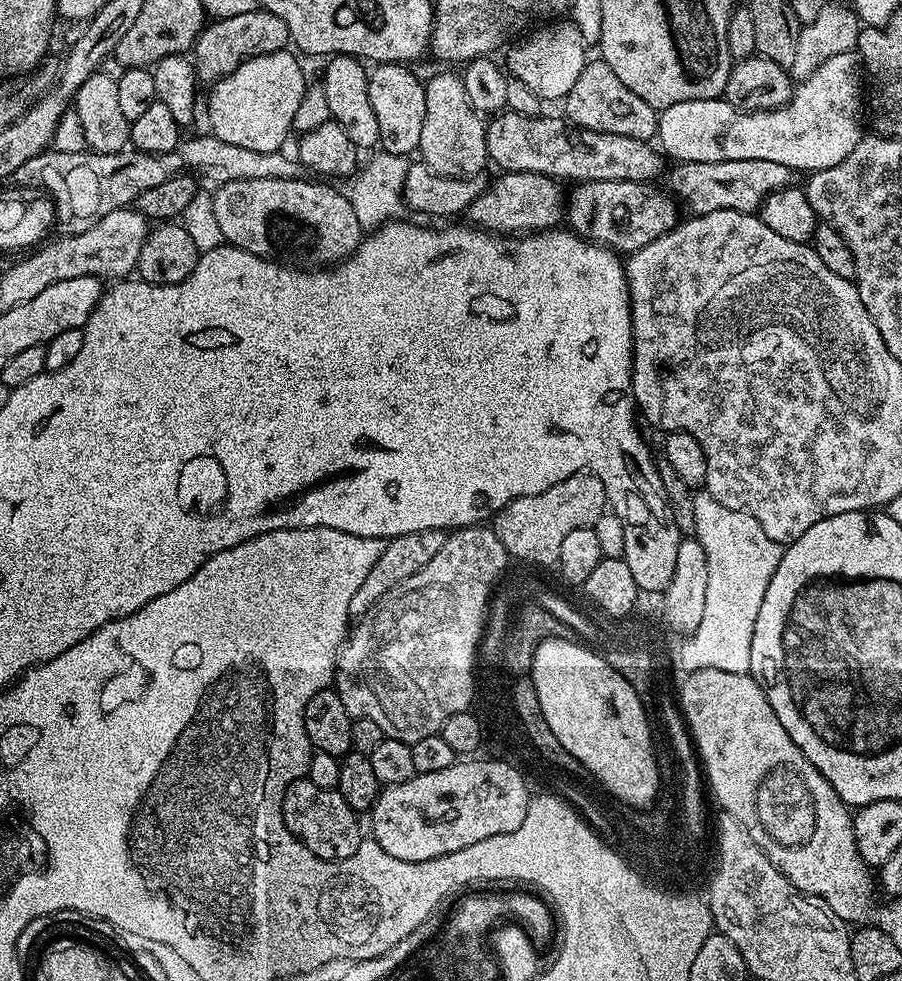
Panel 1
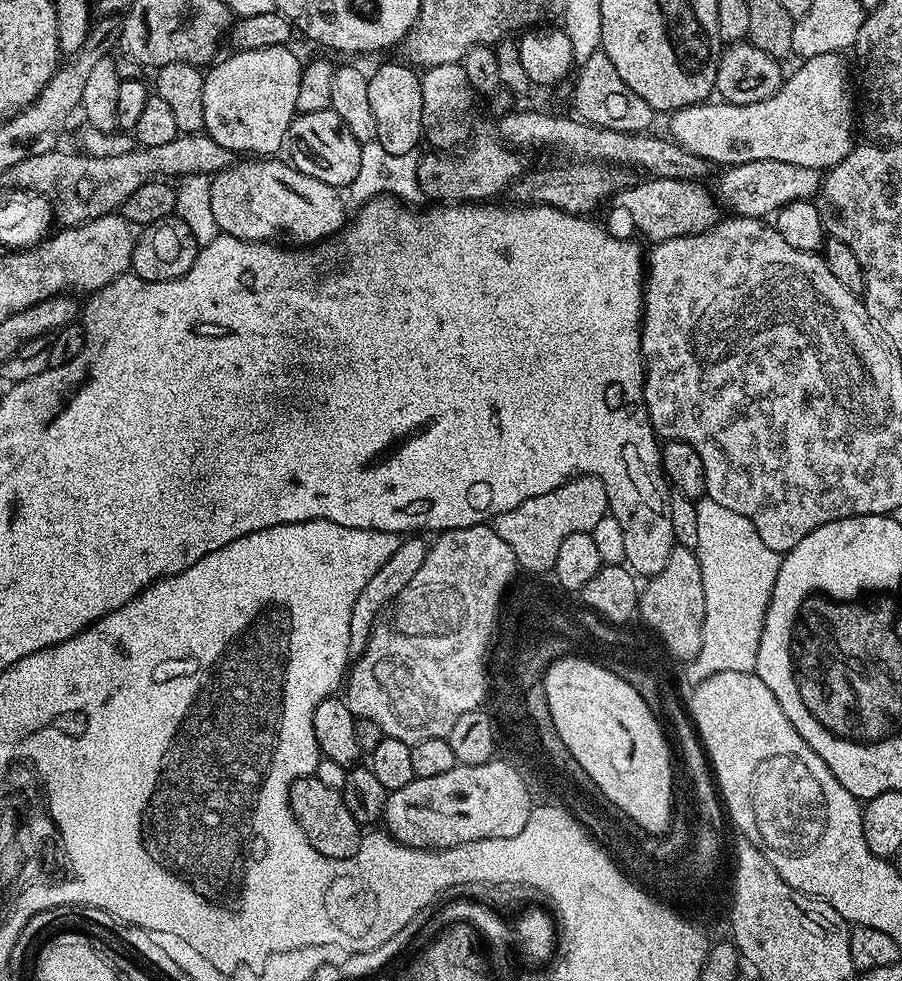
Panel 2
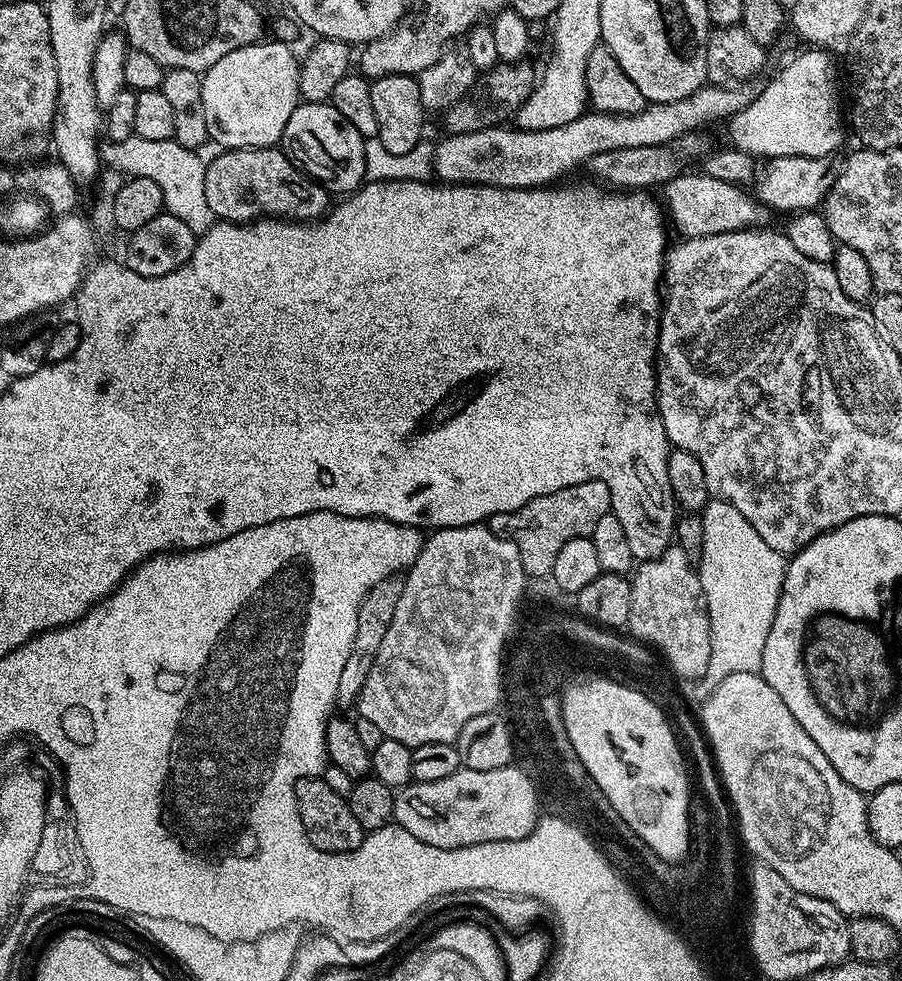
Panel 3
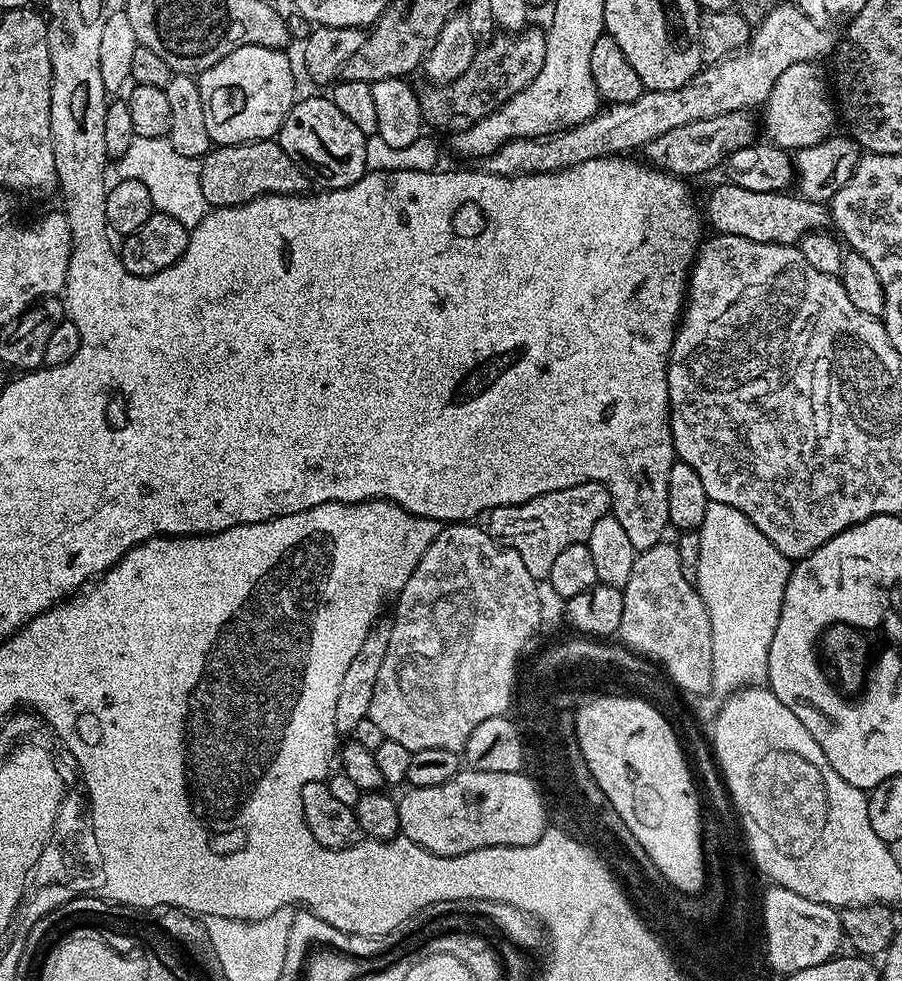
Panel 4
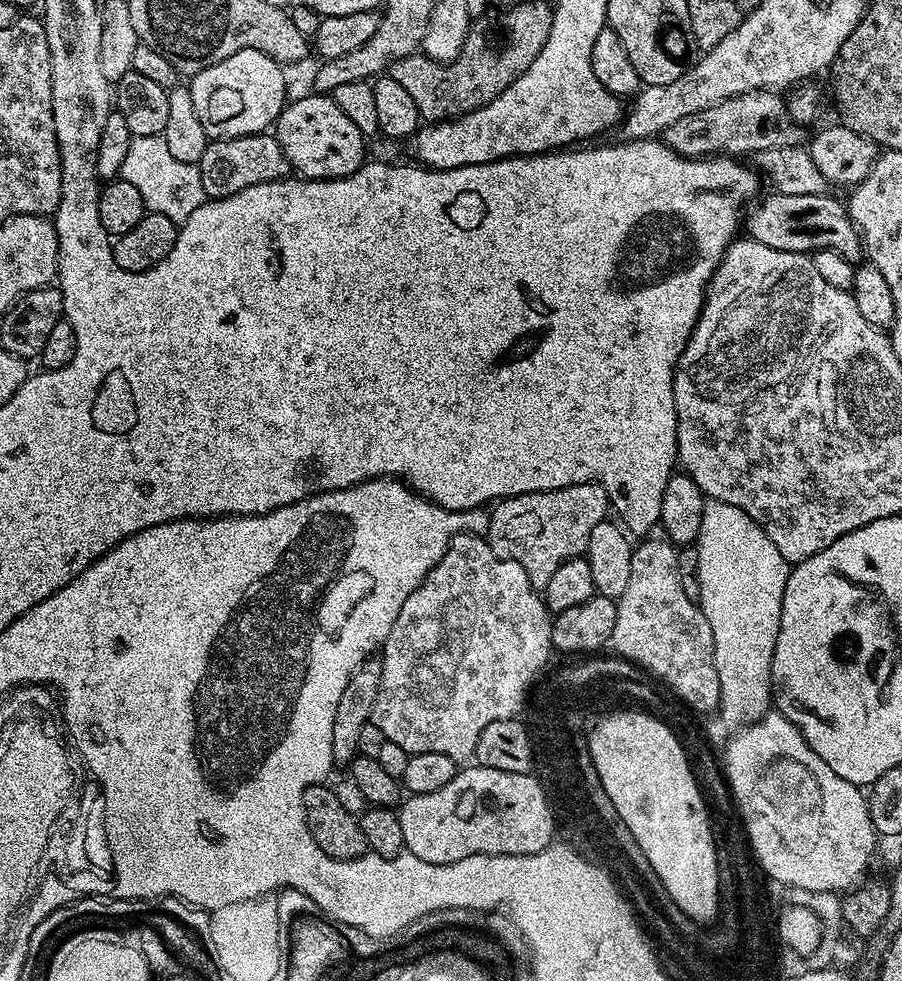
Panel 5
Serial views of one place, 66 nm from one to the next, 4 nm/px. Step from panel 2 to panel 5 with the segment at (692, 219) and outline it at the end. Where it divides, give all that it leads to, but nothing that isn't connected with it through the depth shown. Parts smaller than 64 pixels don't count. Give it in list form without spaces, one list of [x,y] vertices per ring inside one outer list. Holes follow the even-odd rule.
[[[824,192],[818,195],[770,194],[757,207],[751,205],[747,209],[744,226],[748,228],[747,233],[751,239],[771,249],[786,250],[788,253],[811,254],[830,249],[842,254],[853,264],[863,257],[863,241],[842,200],[838,201]]]

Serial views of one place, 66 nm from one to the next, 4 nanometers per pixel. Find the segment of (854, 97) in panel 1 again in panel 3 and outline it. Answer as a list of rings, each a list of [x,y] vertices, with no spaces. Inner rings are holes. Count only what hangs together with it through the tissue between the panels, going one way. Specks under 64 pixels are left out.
[[[812,46],[796,56],[740,112],[727,121],[727,143],[757,158],[832,156],[844,144],[846,116],[840,113],[836,68],[827,51]]]

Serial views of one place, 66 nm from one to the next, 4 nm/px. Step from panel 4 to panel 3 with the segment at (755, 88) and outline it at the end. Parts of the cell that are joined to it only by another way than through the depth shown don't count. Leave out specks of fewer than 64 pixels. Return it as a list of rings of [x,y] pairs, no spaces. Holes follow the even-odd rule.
[[[705,86],[694,94],[669,104],[648,104],[638,114],[623,116],[622,114],[606,114],[595,110],[585,111],[583,116],[574,118],[574,122],[566,122],[566,126],[554,126],[550,130],[526,130],[515,126],[497,126],[467,132],[457,136],[448,134],[444,141],[435,145],[432,171],[437,181],[446,184],[485,184],[499,188],[543,188],[553,185],[559,176],[572,172],[576,167],[587,165],[590,158],[598,154],[606,154],[606,150],[626,150],[634,146],[654,146],[671,144],[685,136],[687,132],[703,129],[703,124],[714,120],[723,121],[736,112],[742,111],[751,100],[753,93],[743,92],[740,86]]]

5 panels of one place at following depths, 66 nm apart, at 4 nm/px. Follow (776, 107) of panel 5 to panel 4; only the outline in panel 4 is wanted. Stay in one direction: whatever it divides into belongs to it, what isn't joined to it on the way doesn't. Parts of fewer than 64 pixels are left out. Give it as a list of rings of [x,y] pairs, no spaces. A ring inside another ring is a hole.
[[[751,111],[727,112],[718,114],[718,118],[702,118],[686,126],[674,126],[674,130],[662,134],[662,138],[650,142],[643,148],[643,159],[650,162],[651,167],[668,172],[677,178],[700,176],[703,172],[718,167],[719,164],[721,167],[728,156],[734,154],[734,150],[742,150],[742,146],[757,143],[758,136],[755,126],[752,125],[752,116]]]

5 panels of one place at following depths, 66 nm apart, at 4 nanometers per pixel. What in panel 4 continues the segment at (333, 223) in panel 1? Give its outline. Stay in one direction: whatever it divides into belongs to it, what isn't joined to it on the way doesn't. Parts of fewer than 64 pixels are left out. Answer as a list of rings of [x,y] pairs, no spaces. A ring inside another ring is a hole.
[[[275,139],[213,147],[200,160],[202,198],[212,208],[233,208],[259,196],[294,196],[309,191],[310,181]]]

